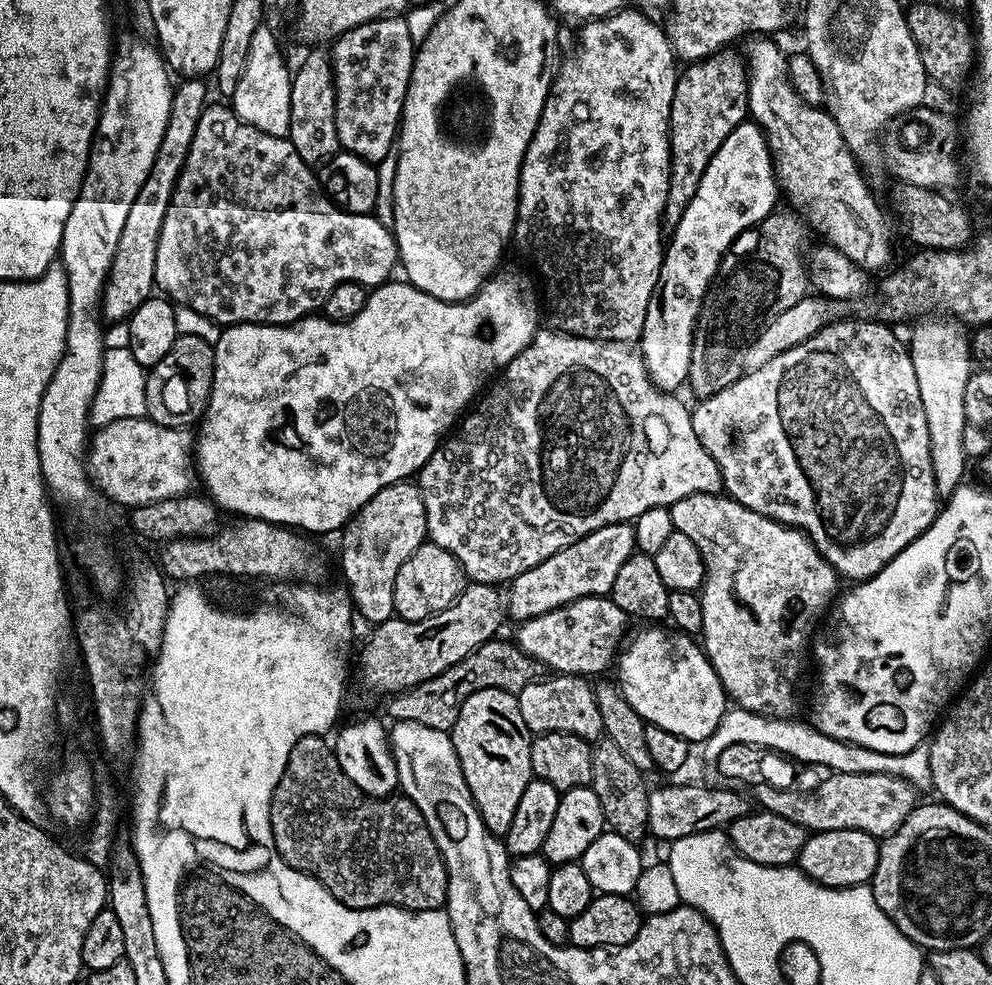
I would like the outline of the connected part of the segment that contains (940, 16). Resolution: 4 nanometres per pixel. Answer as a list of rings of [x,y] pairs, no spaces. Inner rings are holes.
[[[934,2],[907,5],[906,15],[910,34],[918,46],[918,58],[922,58],[929,81],[933,85],[941,84],[948,92],[958,91],[964,83],[965,87],[973,75],[976,60],[976,41],[969,21],[967,24],[964,20],[955,20],[949,9],[939,8]]]

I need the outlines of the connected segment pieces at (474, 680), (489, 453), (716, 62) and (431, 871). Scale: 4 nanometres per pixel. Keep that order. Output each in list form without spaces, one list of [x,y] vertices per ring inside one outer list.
[[[501,638],[488,640],[482,646],[478,646],[469,656],[462,658],[450,670],[430,678],[413,688],[407,688],[404,692],[395,693],[388,704],[389,721],[395,722],[422,722],[422,726],[437,728],[448,732],[454,726],[454,722],[460,713],[462,702],[470,694],[487,688],[497,688],[503,692],[519,694],[527,684],[531,684],[538,676],[538,665],[515,643],[508,644]]]
[[[547,326],[541,327],[526,346],[526,350],[519,352],[502,369],[487,389],[489,392],[485,391],[475,401],[474,407],[459,421],[455,431],[434,450],[434,454],[420,469],[418,487],[426,510],[427,539],[442,546],[442,550],[450,550],[450,554],[458,558],[469,581],[503,585],[512,581],[518,574],[538,566],[538,562],[546,562],[546,558],[558,554],[558,550],[568,548],[574,542],[578,542],[581,536],[590,534],[602,526],[635,521],[636,517],[646,510],[668,508],[690,494],[721,491],[722,481],[716,460],[710,458],[702,442],[698,442],[698,434],[694,434],[689,405],[684,405],[679,400],[679,395],[654,387],[644,365],[643,356],[639,351],[632,349],[631,352],[630,349],[631,347],[615,342],[591,340],[585,336],[574,336],[570,332],[558,332]]]
[[[721,50],[715,52],[713,56],[707,56],[704,60],[698,60],[687,65],[688,68],[679,73],[676,89],[674,90],[674,102],[670,106],[670,122],[668,123],[668,137],[672,145],[670,146],[670,182],[668,183],[668,194],[666,196],[666,206],[664,207],[663,223],[668,226],[674,226],[682,218],[682,214],[686,210],[686,206],[690,206],[690,198],[694,198],[694,194],[698,191],[698,186],[702,182],[702,174],[706,174],[706,166],[710,166],[710,158],[714,158],[714,154],[718,154],[718,146],[722,146],[722,142],[726,142],[726,138],[730,134],[730,130],[734,130],[737,126],[745,123],[749,119],[748,115],[748,70],[746,61],[739,51],[728,52],[732,50]]]
[[[324,736],[302,738],[290,750],[286,770],[270,801],[270,826],[276,855],[294,870],[311,873],[338,902],[348,908],[407,908],[409,912],[443,909],[448,902],[448,871],[442,854],[410,797],[367,796],[338,766],[333,745]]]

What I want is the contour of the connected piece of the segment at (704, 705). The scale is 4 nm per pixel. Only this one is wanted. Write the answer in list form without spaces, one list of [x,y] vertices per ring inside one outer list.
[[[664,626],[645,627],[645,632],[623,645],[618,656],[620,692],[647,725],[670,730],[670,734],[678,734],[689,742],[707,742],[726,711],[724,687],[703,647],[693,637],[660,627]]]

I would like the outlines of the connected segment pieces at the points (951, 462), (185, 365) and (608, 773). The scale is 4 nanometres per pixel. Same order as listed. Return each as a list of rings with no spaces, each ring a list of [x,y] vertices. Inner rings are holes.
[[[936,318],[919,321],[921,324],[913,330],[912,344],[910,340],[907,349],[914,362],[914,374],[918,374],[922,410],[926,410],[926,430],[930,430],[930,458],[936,491],[947,498],[954,489],[965,483],[964,463],[970,460],[962,450],[962,430],[969,423],[966,418],[966,382],[974,371],[974,357],[970,351],[969,333],[961,321],[955,318],[932,319]]]
[[[177,335],[174,346],[166,358],[148,372],[146,382],[147,419],[167,428],[188,428],[195,425],[208,407],[214,382],[214,358],[216,349],[202,338]]]
[[[604,738],[592,749],[592,782],[598,802],[602,802],[605,825],[622,838],[640,842],[648,831],[648,793],[649,785],[644,785],[645,773],[626,758],[611,740]]]

